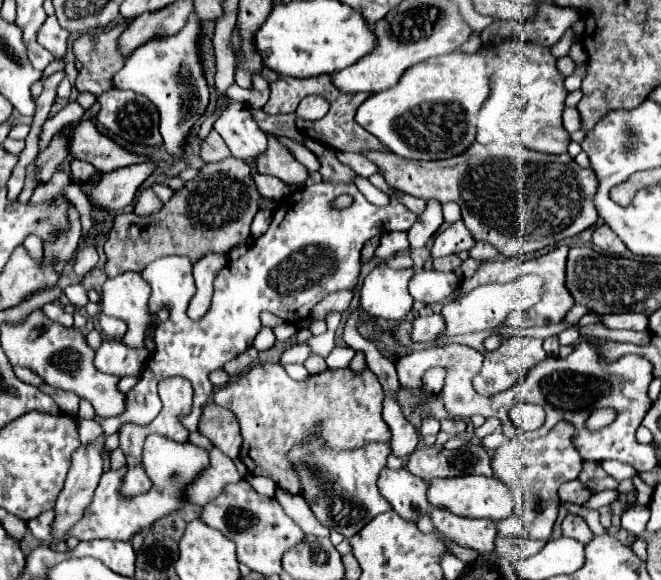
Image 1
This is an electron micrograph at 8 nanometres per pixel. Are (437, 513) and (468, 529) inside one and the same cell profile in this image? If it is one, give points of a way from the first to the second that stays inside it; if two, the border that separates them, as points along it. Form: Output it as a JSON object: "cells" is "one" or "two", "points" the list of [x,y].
{"cells":"one","points":[[448,516]]}

